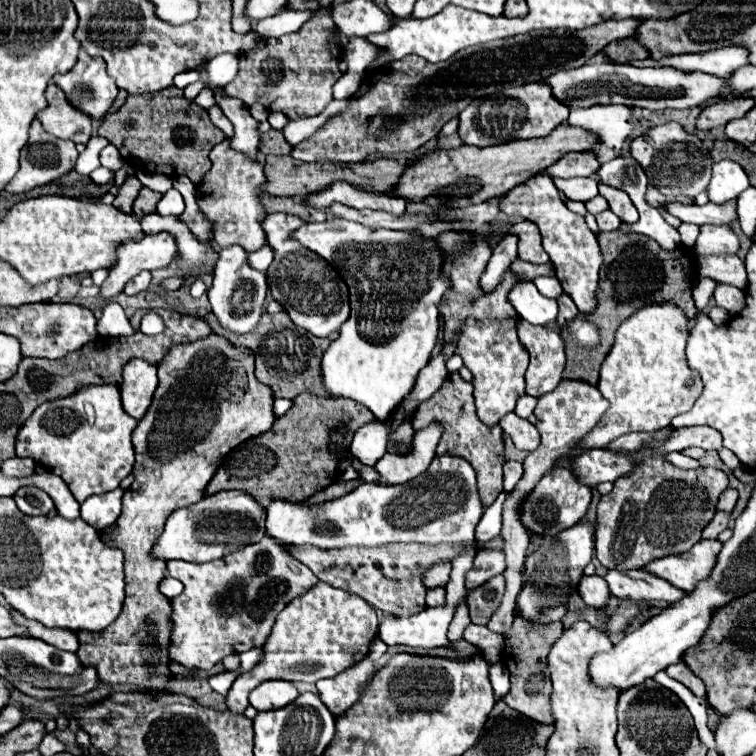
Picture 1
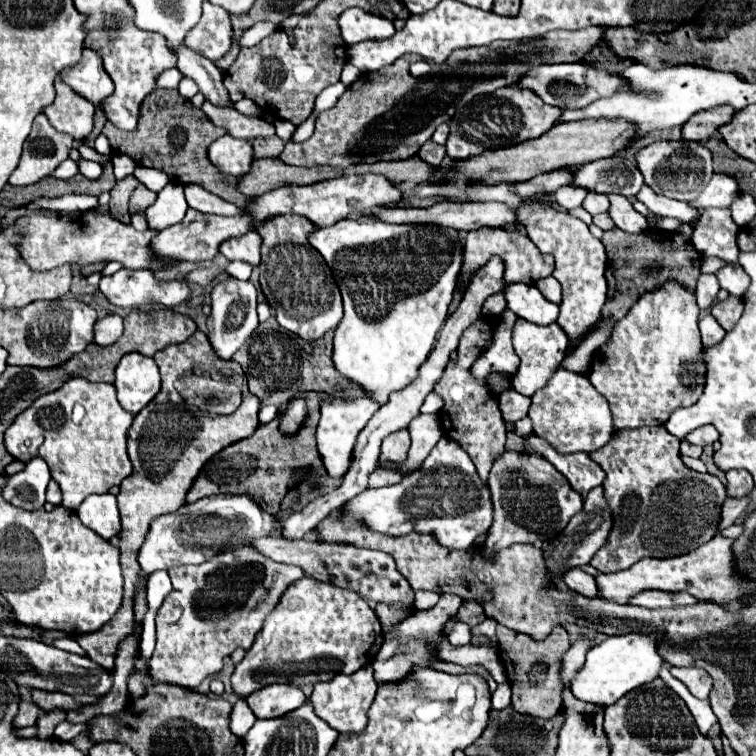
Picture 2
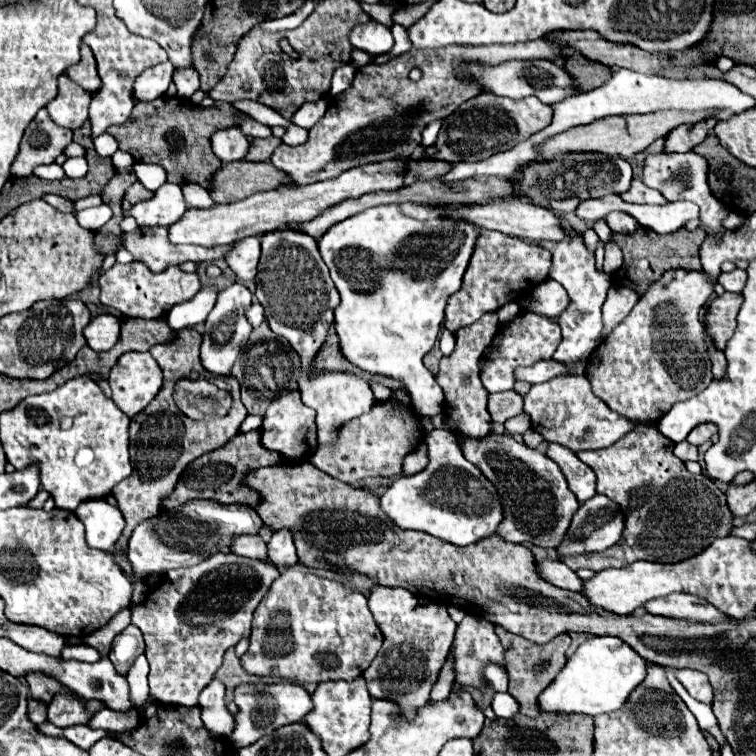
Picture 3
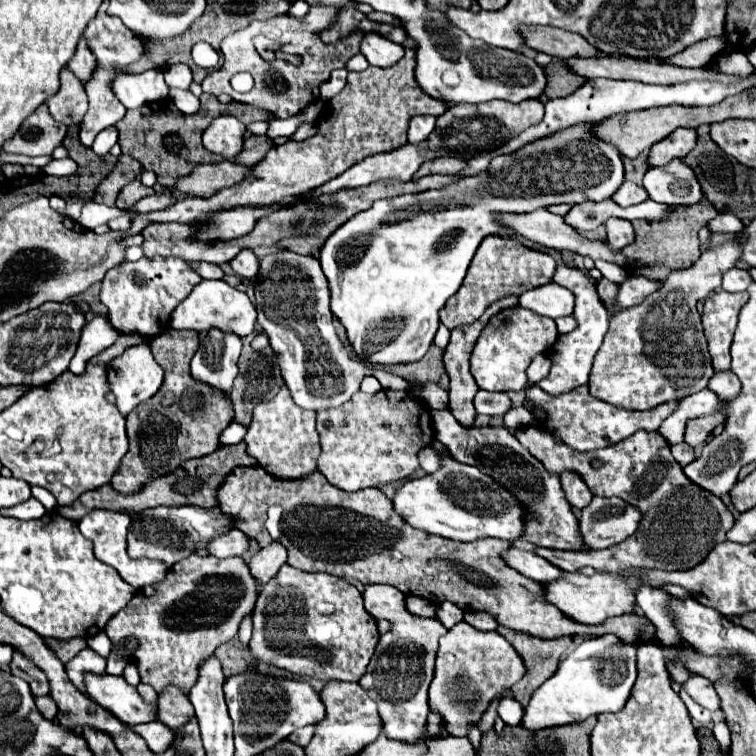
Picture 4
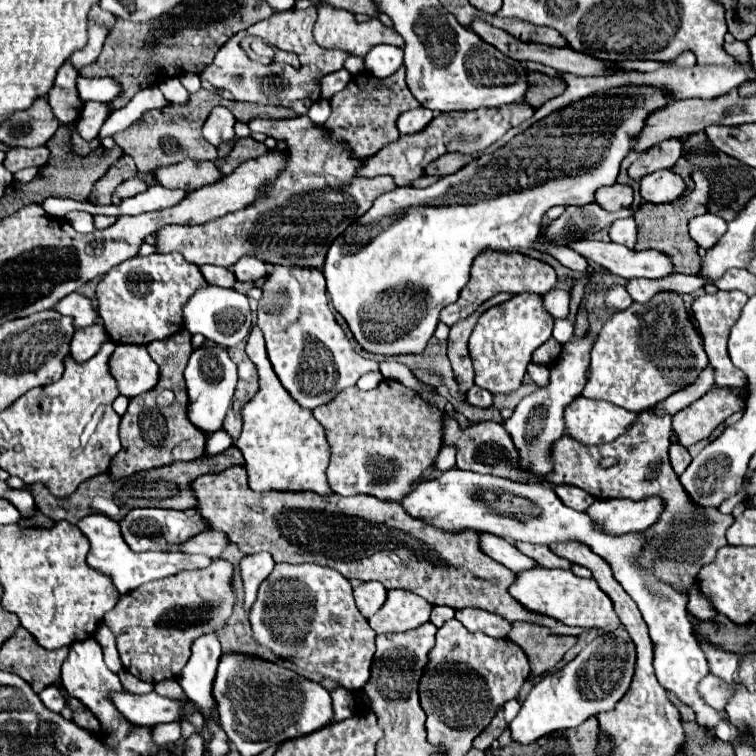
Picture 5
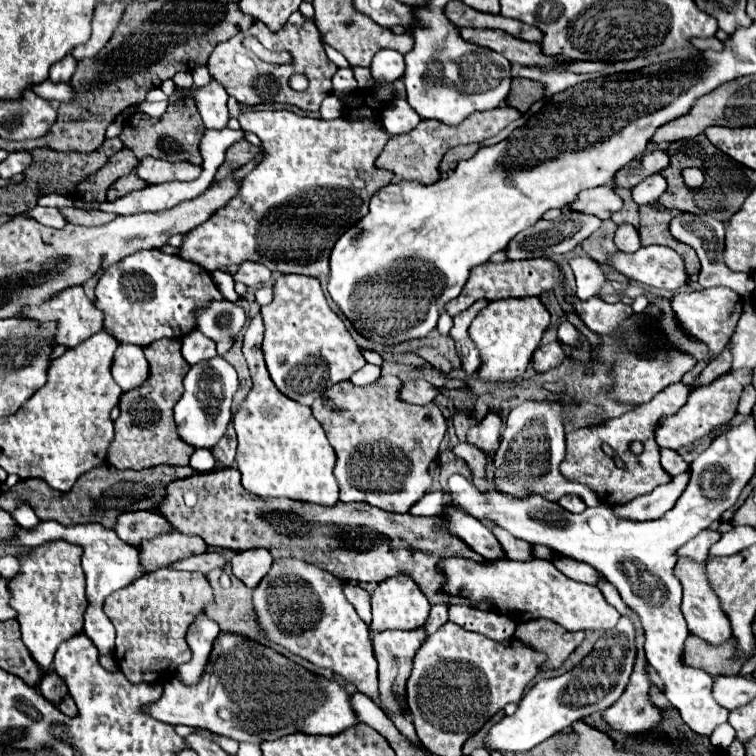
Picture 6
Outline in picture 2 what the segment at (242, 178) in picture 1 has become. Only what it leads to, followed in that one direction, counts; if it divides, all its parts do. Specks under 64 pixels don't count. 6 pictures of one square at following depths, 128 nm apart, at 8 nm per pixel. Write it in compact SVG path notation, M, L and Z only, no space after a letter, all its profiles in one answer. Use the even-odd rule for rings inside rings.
M224 134L222 138L218 138L210 144L208 156L220 170L224 170L226 174L230 174L234 178L240 178L242 174L246 174L254 160L250 142L232 138L230 134ZM252 230L240 238L230 238L220 246L220 252L230 262L240 260L256 268L260 264L260 234Z

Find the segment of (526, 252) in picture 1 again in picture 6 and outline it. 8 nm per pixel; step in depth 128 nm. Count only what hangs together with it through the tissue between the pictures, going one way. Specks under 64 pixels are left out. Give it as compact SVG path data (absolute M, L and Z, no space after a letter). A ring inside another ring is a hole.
M534 258L534 260L520 260L520 262L500 262L500 264L482 264L472 270L470 278L464 284L464 292L446 304L446 312L450 316L460 314L476 300L500 300L500 298L524 298L524 296L540 296L544 292L556 292L562 286L564 274L550 258Z

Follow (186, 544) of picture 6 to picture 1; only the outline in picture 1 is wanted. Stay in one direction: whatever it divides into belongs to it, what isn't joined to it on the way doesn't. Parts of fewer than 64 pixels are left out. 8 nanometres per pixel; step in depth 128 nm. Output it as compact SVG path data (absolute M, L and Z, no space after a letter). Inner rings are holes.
M286 544L284 548L288 548L288 552L292 552L292 556L296 556L296 560L300 560L302 564L306 564L314 576L334 588L346 590L350 594L356 594L360 598L364 598L372 608L378 608L382 612L386 612L388 616L412 616L420 610L426 608L424 596L426 596L426 588L422 584L422 574L436 562L440 560L454 560L458 548L456 546L428 546L428 544L380 544L380 546L352 546L352 548L312 548L310 544L304 546L290 546Z

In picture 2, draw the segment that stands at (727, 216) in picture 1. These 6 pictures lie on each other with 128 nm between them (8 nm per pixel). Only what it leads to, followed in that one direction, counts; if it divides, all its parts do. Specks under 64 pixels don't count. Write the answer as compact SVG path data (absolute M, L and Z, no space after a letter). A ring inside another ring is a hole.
M646 184L636 194L636 200L640 200L642 204L646 204L658 216L680 218L682 222L690 222L692 218L698 216L698 212L694 208L690 208L686 202L678 202L678 200L670 200L666 196L660 196L652 188L648 188Z

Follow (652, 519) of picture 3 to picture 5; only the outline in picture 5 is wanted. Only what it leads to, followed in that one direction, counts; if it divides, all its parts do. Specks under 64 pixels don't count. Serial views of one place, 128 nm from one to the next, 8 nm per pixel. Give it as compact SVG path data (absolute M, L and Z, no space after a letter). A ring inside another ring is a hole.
M652 410L640 412L640 420L608 444L580 444L570 436L562 436L554 444L554 472L548 476L548 482L554 484L570 484L586 490L594 498L630 498L642 500L650 494L658 494L666 500L666 508L658 522L650 528L654 532L652 544L644 550L640 562L646 568L652 568L656 576L676 590L686 594L686 588L696 580L700 568L714 560L718 548L726 546L726 530L734 522L732 516L720 514L716 508L700 508L694 506L688 494L684 492L676 472L668 460L670 448L670 416L656 416ZM606 456L616 456L618 464L610 468L602 468L600 460ZM514 542L514 546L528 558L536 560L536 564L544 568L564 568L568 570L572 564L560 556L556 556L548 546L538 546L538 544L524 544L524 542Z

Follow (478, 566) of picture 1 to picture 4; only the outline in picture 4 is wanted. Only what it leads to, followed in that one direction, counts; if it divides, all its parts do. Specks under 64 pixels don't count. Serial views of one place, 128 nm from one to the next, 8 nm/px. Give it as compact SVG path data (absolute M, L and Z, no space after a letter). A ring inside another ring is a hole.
M448 408L432 410L432 424L436 430L436 440L440 440L440 444L444 444L456 460L480 468L480 472L492 476L498 484L508 488L518 498L520 504L524 504L526 532L522 540L556 550L586 550L584 540L580 540L578 520L572 512L572 506L564 498L560 478L556 474L548 474L546 468L540 464L540 460L536 460L508 428L504 426L464 428L452 416L452 412L448 412Z

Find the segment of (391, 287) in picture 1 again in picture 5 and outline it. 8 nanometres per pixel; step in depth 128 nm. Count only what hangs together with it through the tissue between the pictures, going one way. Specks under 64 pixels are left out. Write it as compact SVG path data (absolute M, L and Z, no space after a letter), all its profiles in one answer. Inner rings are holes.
M630 84L628 88L618 88L616 92L604 92L604 96L590 96L588 100L580 100L580 104L568 104L568 108L562 108L560 112L552 112L552 116L546 116L544 120L532 124L522 134L516 134L500 150L496 150L492 154L484 154L484 156L472 160L460 172L444 176L436 184L432 184L428 188L394 188L392 192L386 192L386 194L378 196L374 200L374 206L362 218L358 218L354 224L350 224L340 238L336 238L332 242L332 246L328 250L328 256L326 256L326 264L324 264L324 278L326 278L326 286L328 286L328 296L330 296L332 304L334 304L334 308L348 322L356 342L364 350L368 350L372 354L384 354L384 356L420 354L426 348L426 342L430 340L434 330L436 330L440 310L444 306L448 306L448 304L452 304L458 298L460 290L466 286L468 274L470 274L470 266L472 266L474 258L480 256L486 250L506 252L506 250L512 250L512 248L530 248L532 240L538 236L538 228L540 228L542 216L552 206L558 206L558 204L562 204L562 206L570 206L570 204L584 206L584 204L590 204L594 200L596 188L612 186L616 182L616 176L618 176L618 170L620 170L620 162L632 150L632 140L636 140L636 134L642 132L646 116L650 116L652 112L656 112L662 106L668 106L668 102L670 102L670 96L668 96L668 92L664 92L664 88L644 88L644 86L636 86L636 84ZM578 162L592 162L592 164L580 170Z

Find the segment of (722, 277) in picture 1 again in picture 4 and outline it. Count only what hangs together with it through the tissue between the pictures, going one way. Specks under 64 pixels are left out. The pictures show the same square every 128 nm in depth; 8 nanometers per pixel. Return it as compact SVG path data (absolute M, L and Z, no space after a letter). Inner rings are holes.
M730 270L724 274L722 280L722 290L726 292L742 292L748 288L748 284L752 284L752 276L746 270Z

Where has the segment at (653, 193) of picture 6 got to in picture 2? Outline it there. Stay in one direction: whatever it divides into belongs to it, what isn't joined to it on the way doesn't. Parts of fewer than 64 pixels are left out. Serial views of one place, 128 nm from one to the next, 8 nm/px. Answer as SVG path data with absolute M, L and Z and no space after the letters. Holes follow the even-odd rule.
M654 142L636 154L644 182L658 194L674 200L694 200L712 178L712 154L700 142ZM730 208L704 210L698 218L698 226L692 232L692 244L702 256L718 256L726 262L738 262L736 246L738 226L732 220Z

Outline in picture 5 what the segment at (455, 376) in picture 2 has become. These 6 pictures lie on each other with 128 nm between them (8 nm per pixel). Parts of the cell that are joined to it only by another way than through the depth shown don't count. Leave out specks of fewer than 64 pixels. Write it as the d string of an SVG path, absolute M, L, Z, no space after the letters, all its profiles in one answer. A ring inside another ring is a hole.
M496 294L492 296L492 300L486 300L472 316L468 316L468 320L458 320L452 328L450 328L450 336L448 336L448 358L452 362L456 380L460 384L460 392L464 394L468 388L474 386L474 372L472 372L472 360L468 356L468 336L472 332L472 328L476 326L476 320L480 318L482 312L486 312L488 308L504 302L512 298L512 294Z

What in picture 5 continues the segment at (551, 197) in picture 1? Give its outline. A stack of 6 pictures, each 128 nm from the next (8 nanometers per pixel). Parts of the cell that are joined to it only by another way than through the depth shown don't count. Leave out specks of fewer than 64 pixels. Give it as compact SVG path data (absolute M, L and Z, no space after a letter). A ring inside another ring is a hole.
M588 334L564 344L558 366L550 366L550 384L522 398L520 404L514 408L514 414L504 420L504 428L510 432L516 450L520 450L520 468L532 472L542 480L552 472L552 446L564 436L564 408L580 396L586 384L592 344L594 340Z

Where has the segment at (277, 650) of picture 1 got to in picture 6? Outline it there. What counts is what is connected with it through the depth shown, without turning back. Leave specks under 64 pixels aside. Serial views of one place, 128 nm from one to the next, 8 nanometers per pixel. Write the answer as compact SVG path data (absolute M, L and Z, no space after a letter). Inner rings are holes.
M274 560L270 572L254 590L254 608L258 614L258 626L272 642L320 668L330 668L342 674L380 706L380 700L376 700L376 696L380 696L378 664L368 638L368 624L360 620L354 606L346 600L342 582L336 576L304 560Z

